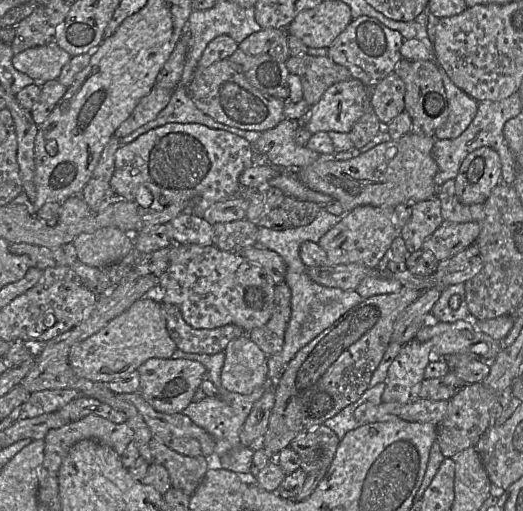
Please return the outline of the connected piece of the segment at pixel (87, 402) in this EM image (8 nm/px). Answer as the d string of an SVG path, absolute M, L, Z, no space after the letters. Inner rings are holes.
M79 395L58 411L68 423L78 421L88 415L101 416L115 424L124 423L127 419L125 413L115 410L95 398L83 395Z

